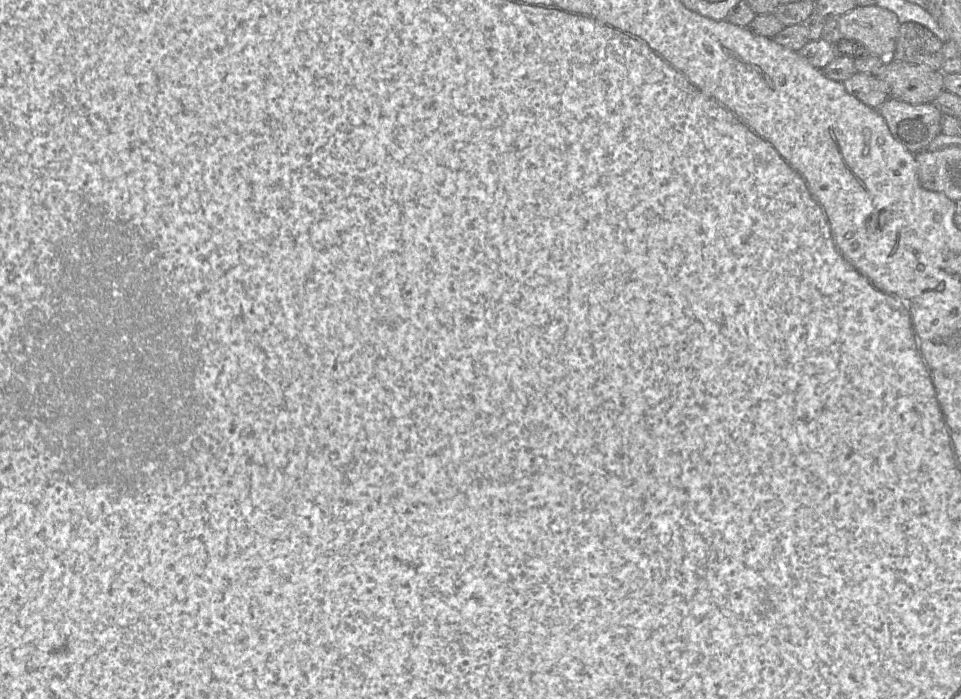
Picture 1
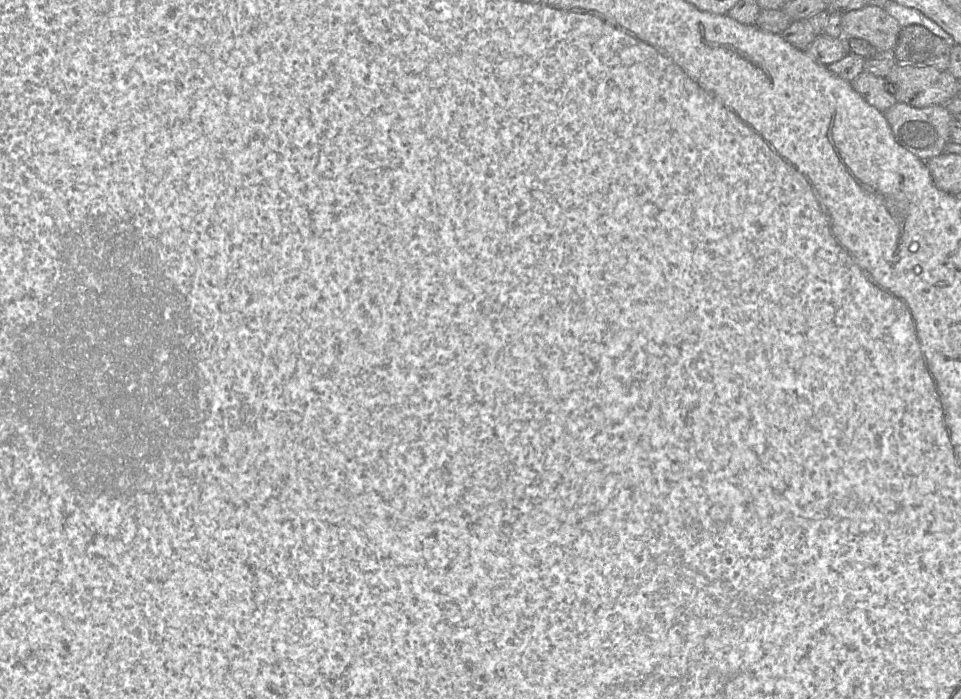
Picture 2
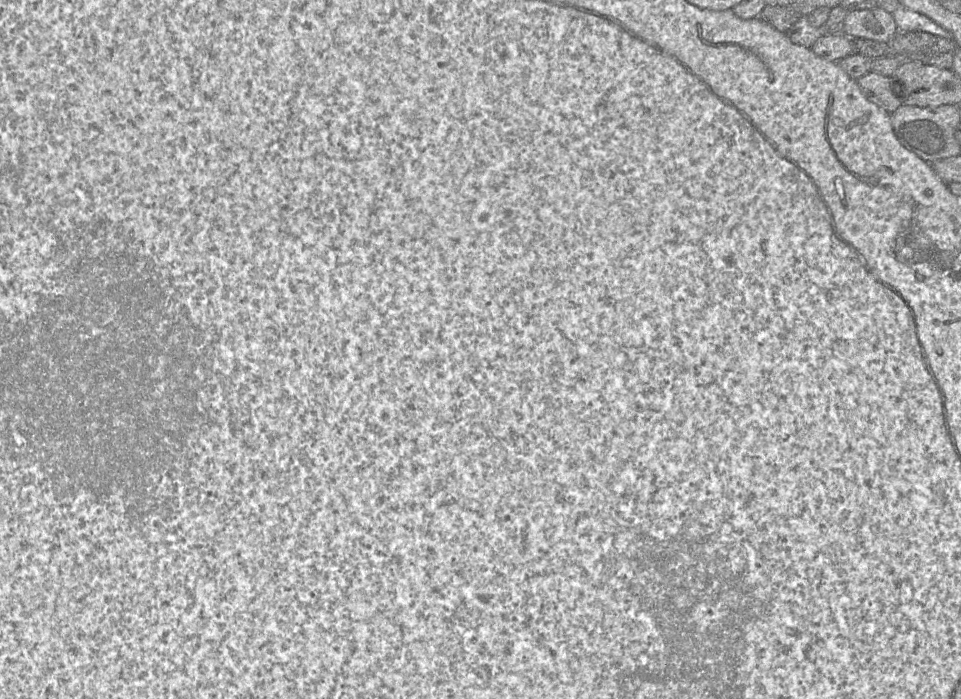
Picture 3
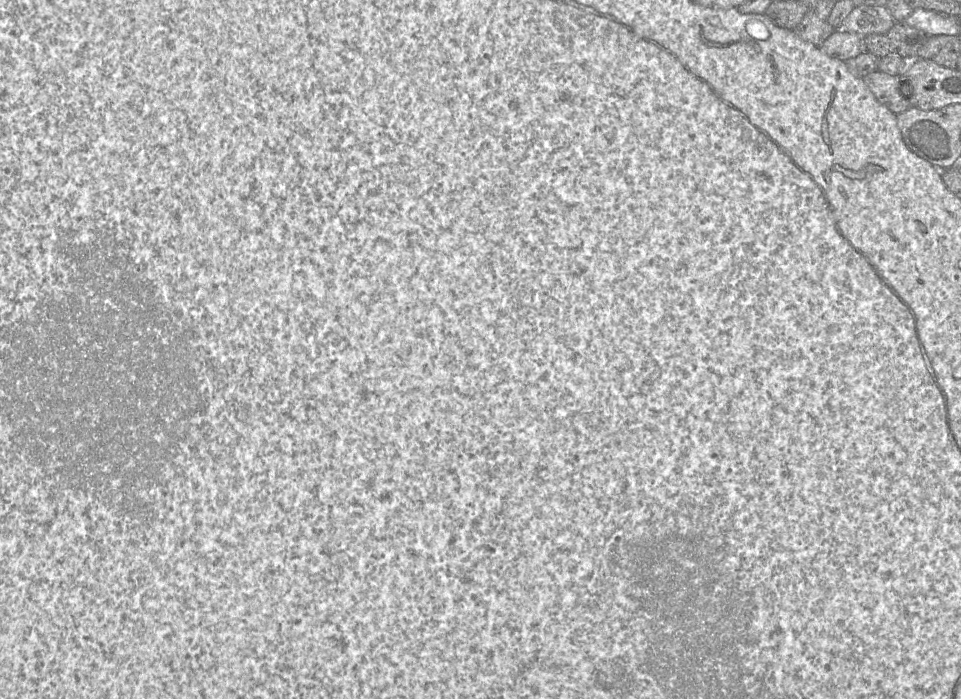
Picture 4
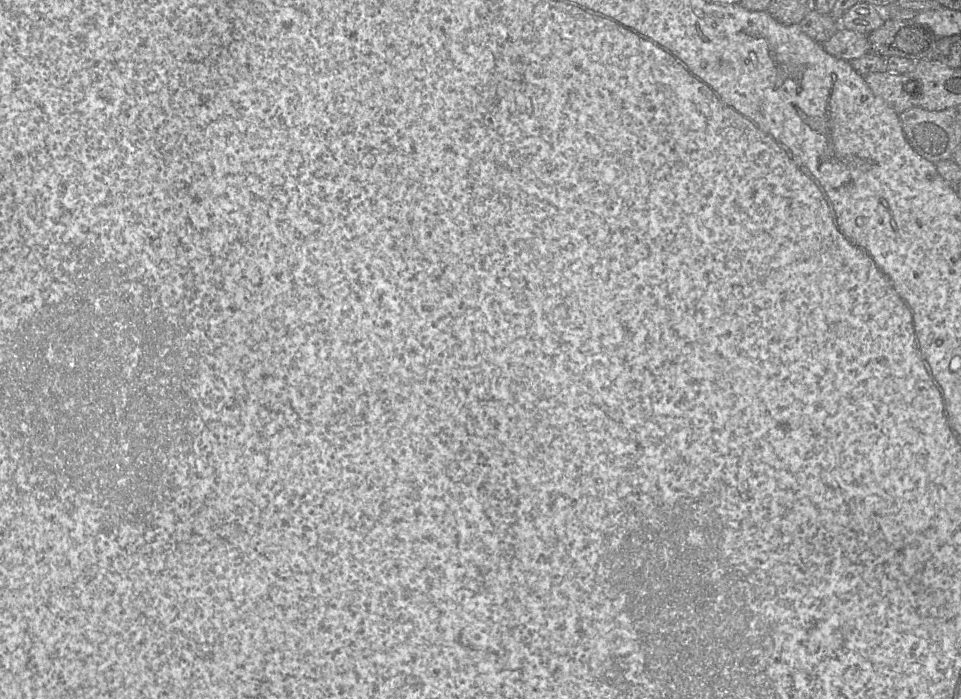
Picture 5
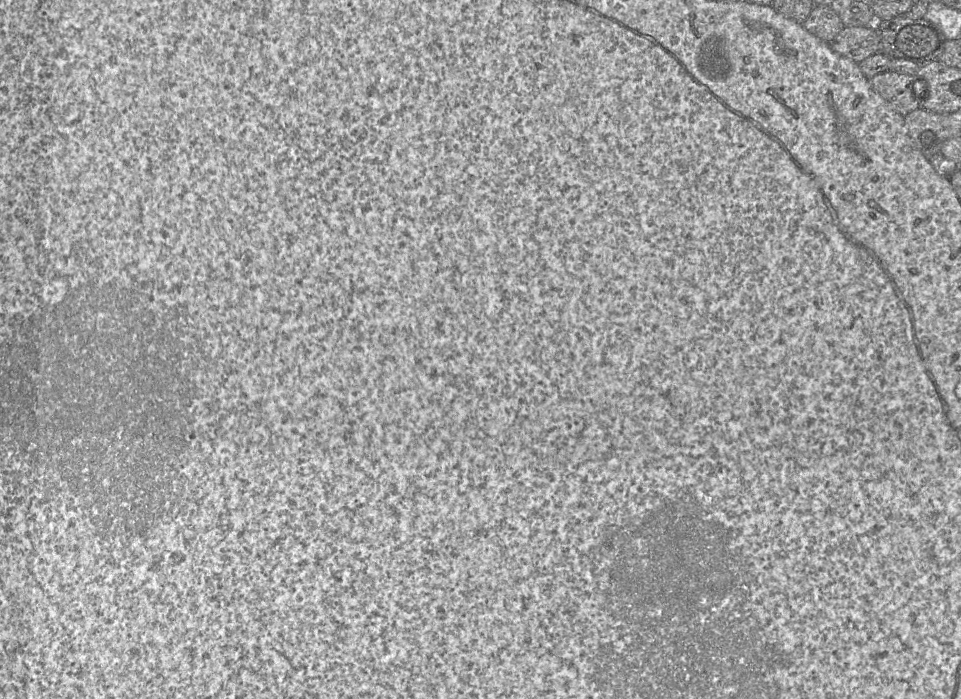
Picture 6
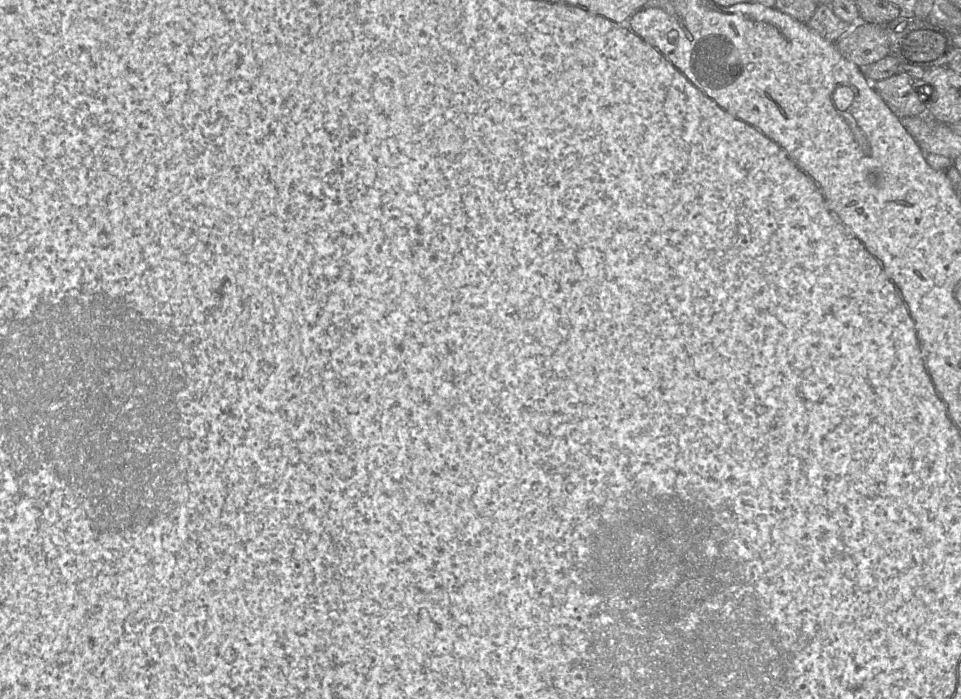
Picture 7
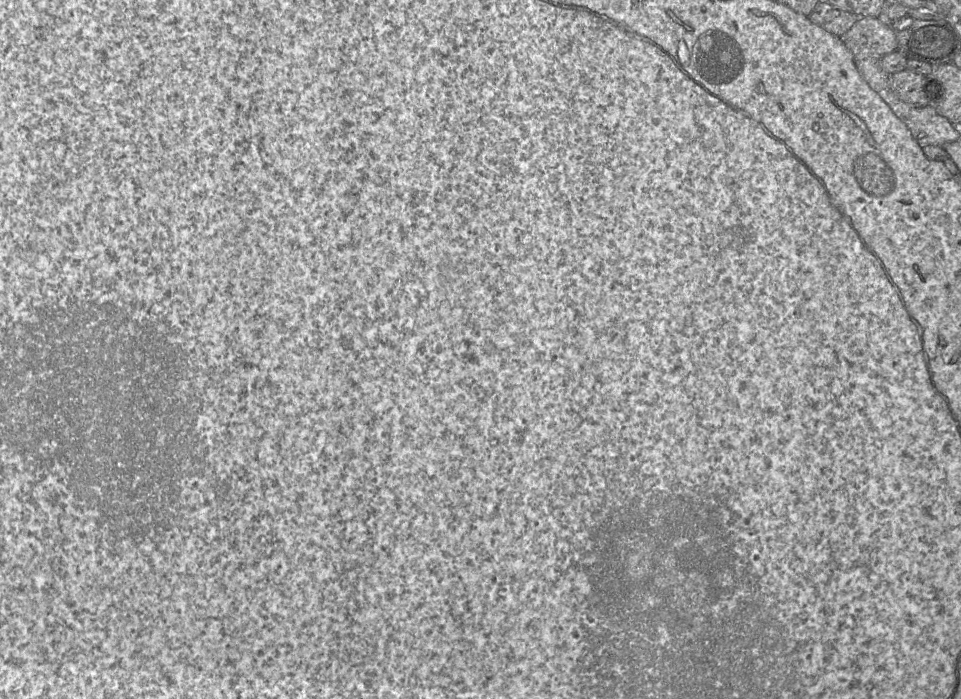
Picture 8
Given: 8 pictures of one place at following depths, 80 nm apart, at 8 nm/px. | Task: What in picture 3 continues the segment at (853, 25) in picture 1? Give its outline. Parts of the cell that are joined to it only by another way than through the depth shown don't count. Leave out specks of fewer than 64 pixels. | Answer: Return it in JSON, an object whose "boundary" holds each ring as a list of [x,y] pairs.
{"boundary":[[[882,8],[850,11],[844,21],[843,33],[851,39],[889,42],[899,32],[891,13]]]}

